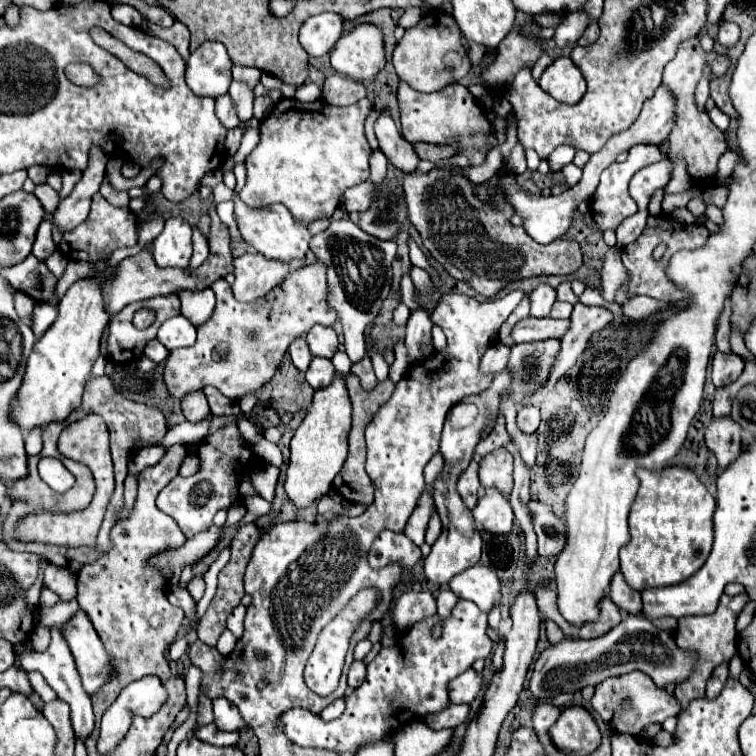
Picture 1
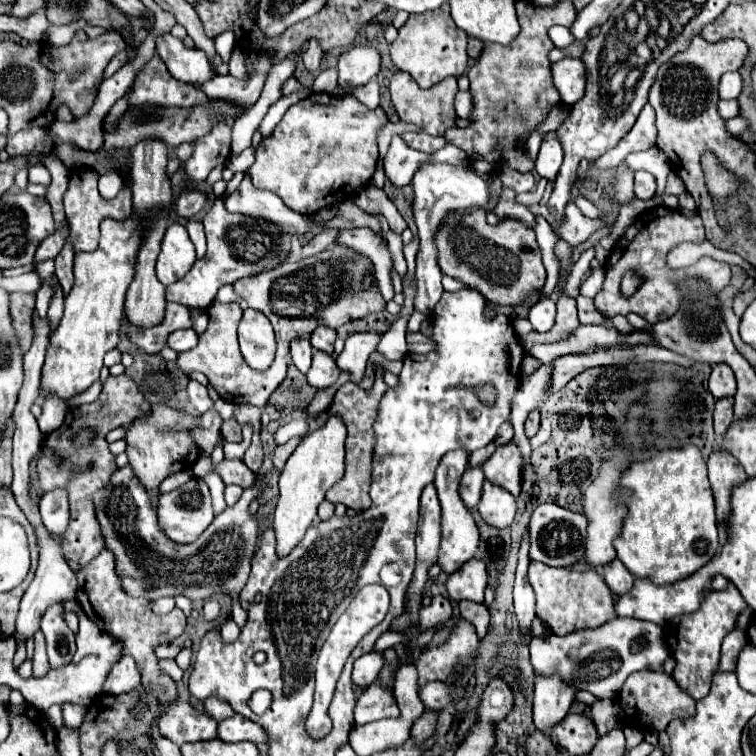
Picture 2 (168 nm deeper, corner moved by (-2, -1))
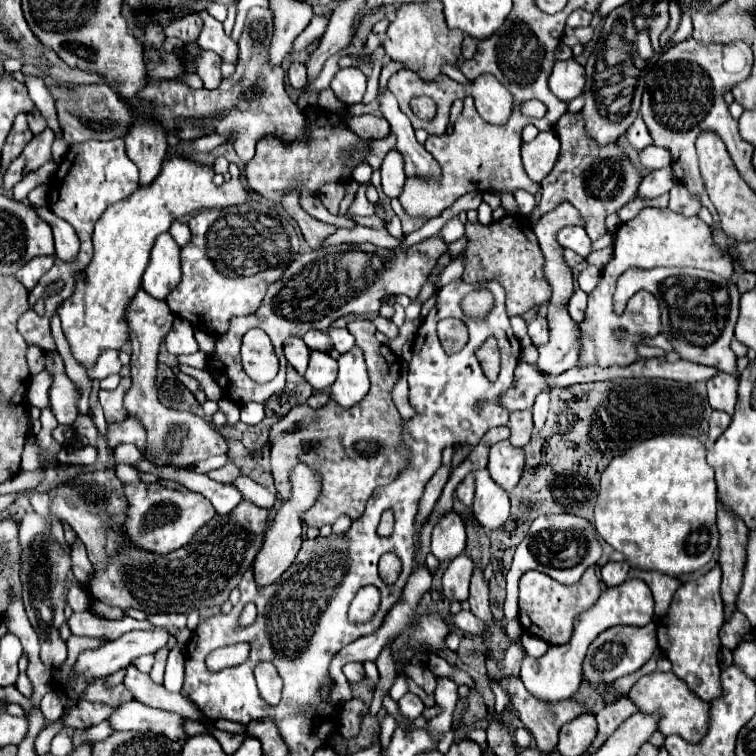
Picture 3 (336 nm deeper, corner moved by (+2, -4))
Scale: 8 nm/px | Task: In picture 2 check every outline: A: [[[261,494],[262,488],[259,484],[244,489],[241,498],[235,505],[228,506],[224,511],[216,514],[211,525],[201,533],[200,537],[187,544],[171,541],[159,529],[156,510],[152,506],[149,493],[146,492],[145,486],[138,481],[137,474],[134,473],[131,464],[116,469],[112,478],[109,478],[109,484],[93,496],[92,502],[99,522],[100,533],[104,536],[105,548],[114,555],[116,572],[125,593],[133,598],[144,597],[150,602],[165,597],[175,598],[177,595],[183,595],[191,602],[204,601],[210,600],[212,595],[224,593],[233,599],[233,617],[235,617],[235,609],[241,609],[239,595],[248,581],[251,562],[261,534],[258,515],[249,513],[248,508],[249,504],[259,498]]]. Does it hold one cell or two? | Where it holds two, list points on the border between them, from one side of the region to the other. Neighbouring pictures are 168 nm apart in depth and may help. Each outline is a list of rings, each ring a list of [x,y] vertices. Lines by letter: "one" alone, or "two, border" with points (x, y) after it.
A: one

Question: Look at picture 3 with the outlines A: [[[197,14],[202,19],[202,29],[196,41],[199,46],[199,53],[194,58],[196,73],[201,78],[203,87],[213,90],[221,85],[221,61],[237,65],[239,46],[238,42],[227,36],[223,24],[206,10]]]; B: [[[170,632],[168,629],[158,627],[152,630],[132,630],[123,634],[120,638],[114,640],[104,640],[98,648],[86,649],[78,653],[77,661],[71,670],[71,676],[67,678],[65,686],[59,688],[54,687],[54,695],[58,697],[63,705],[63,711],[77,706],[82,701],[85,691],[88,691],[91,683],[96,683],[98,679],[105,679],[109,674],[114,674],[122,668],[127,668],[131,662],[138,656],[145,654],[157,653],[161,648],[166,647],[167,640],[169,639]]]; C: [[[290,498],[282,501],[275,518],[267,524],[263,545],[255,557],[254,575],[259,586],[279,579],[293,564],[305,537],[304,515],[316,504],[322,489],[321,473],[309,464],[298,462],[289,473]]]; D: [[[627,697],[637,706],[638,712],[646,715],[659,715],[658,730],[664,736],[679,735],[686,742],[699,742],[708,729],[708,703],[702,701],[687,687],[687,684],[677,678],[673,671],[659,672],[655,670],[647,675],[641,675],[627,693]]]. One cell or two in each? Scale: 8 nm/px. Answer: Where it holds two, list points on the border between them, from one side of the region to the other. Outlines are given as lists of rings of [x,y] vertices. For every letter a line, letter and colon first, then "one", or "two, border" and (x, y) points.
A: two, border (199, 47), (213, 50), (222, 59)
B: one
C: one
D: one

